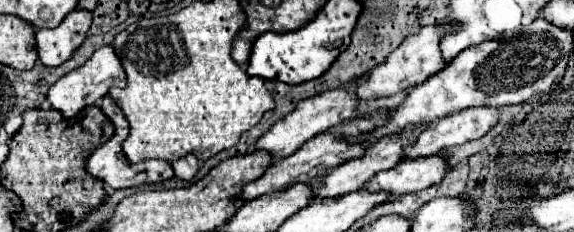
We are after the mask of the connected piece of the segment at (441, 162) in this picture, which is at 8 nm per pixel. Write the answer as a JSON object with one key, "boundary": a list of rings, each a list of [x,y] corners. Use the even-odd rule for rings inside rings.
{"boundary":[[[442,150],[434,156],[418,158],[418,160],[402,160],[396,168],[378,172],[368,184],[366,190],[378,192],[388,190],[392,198],[424,190],[432,184],[442,182],[448,168],[448,152]]]}

